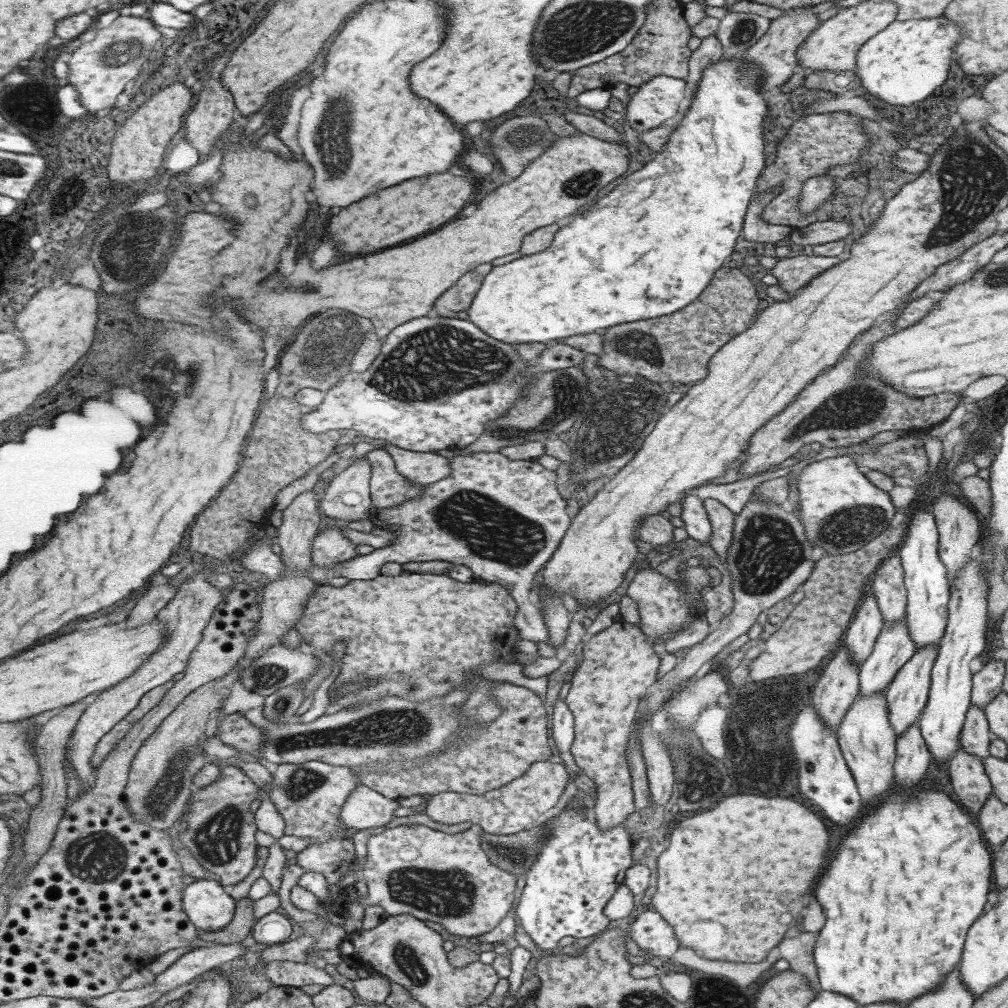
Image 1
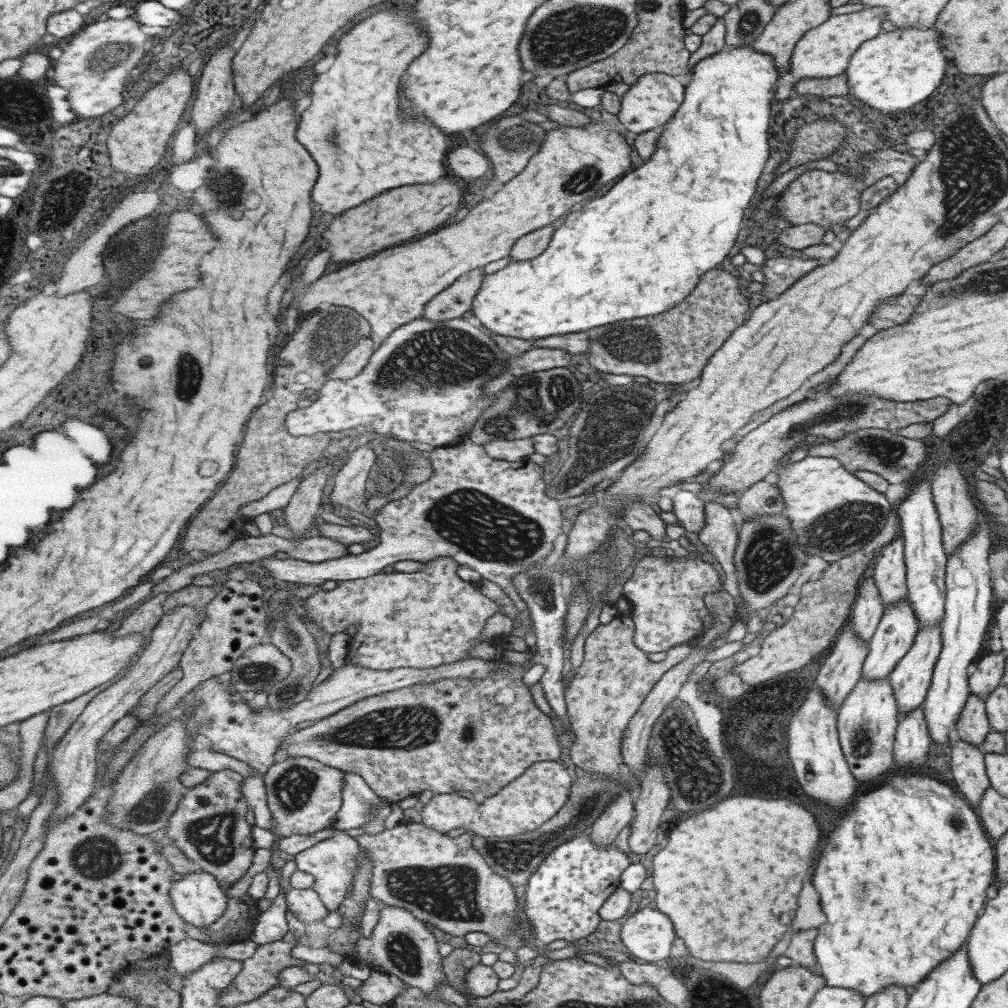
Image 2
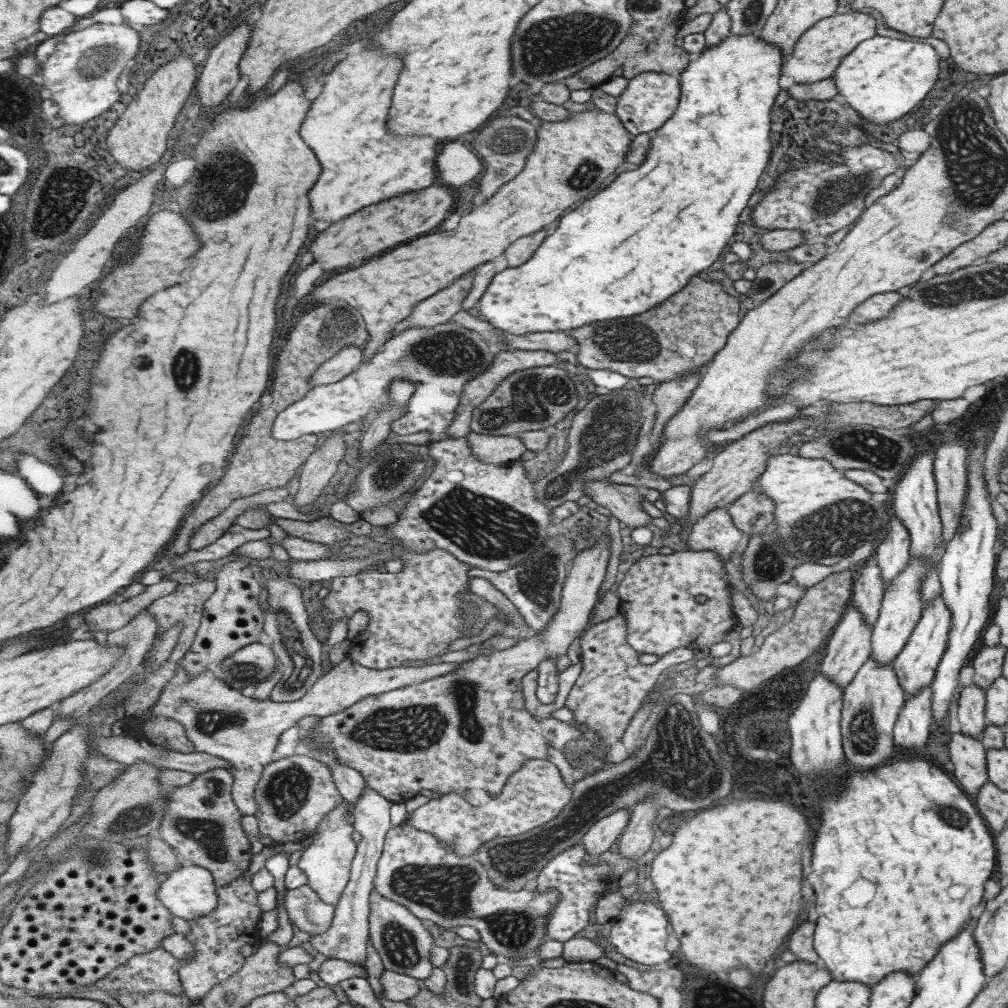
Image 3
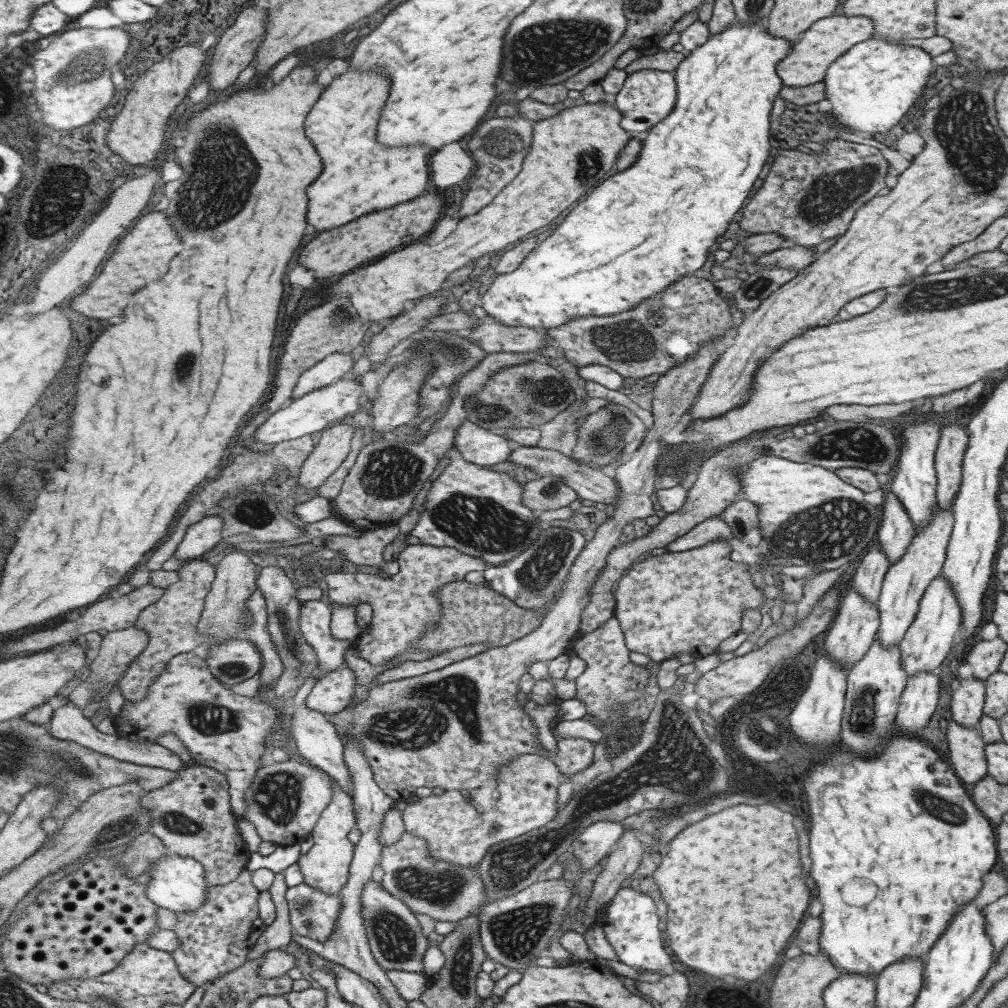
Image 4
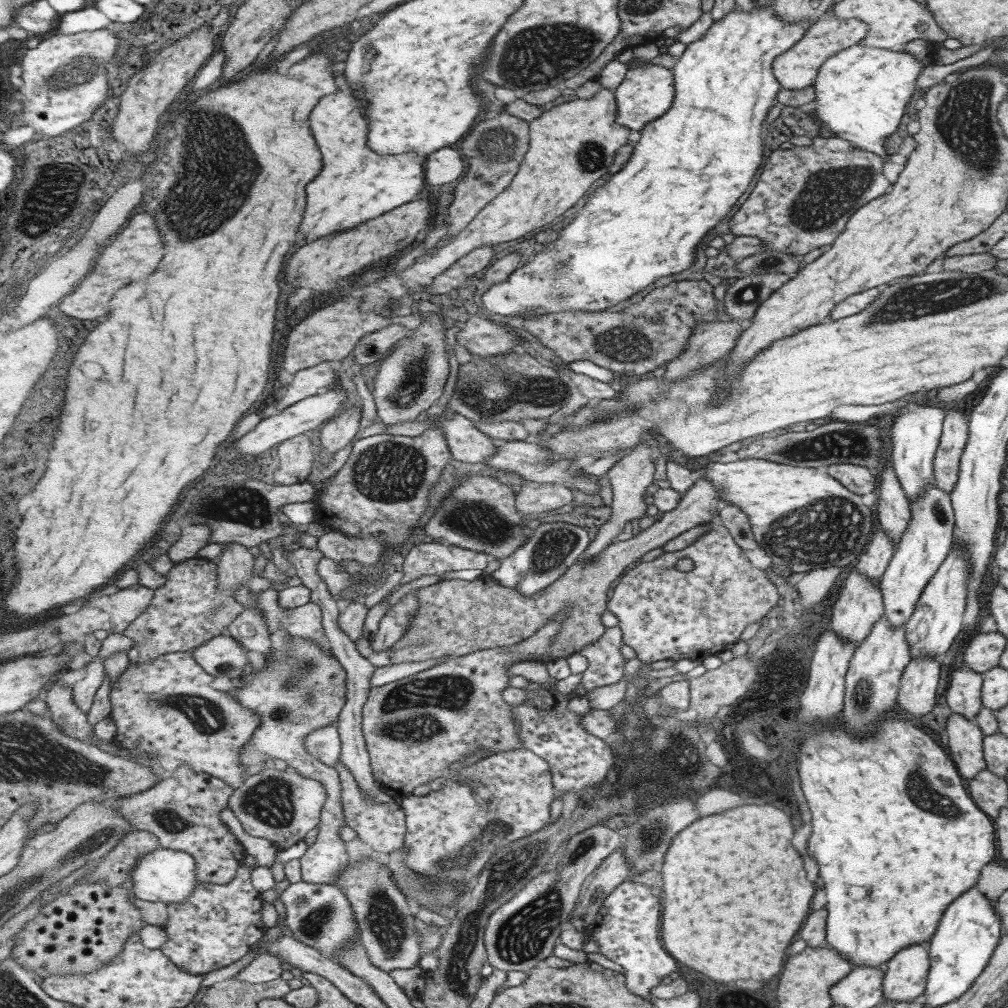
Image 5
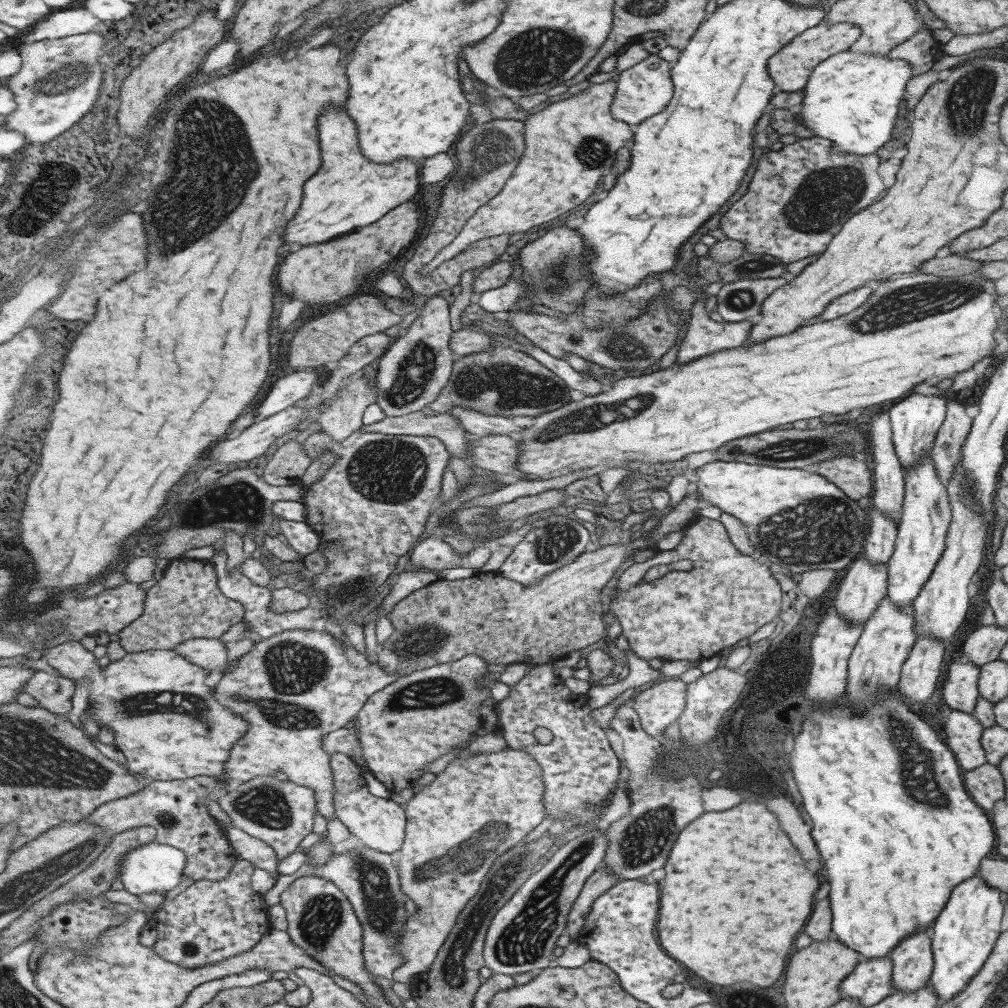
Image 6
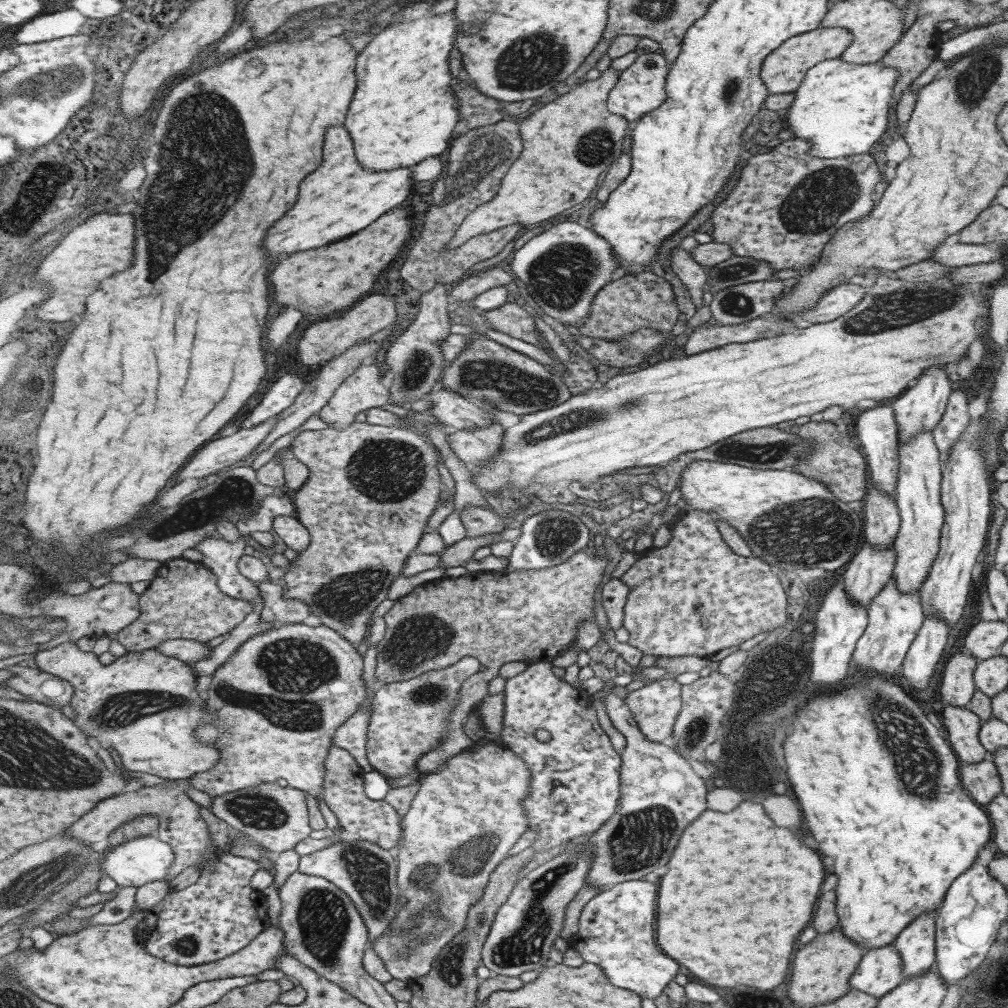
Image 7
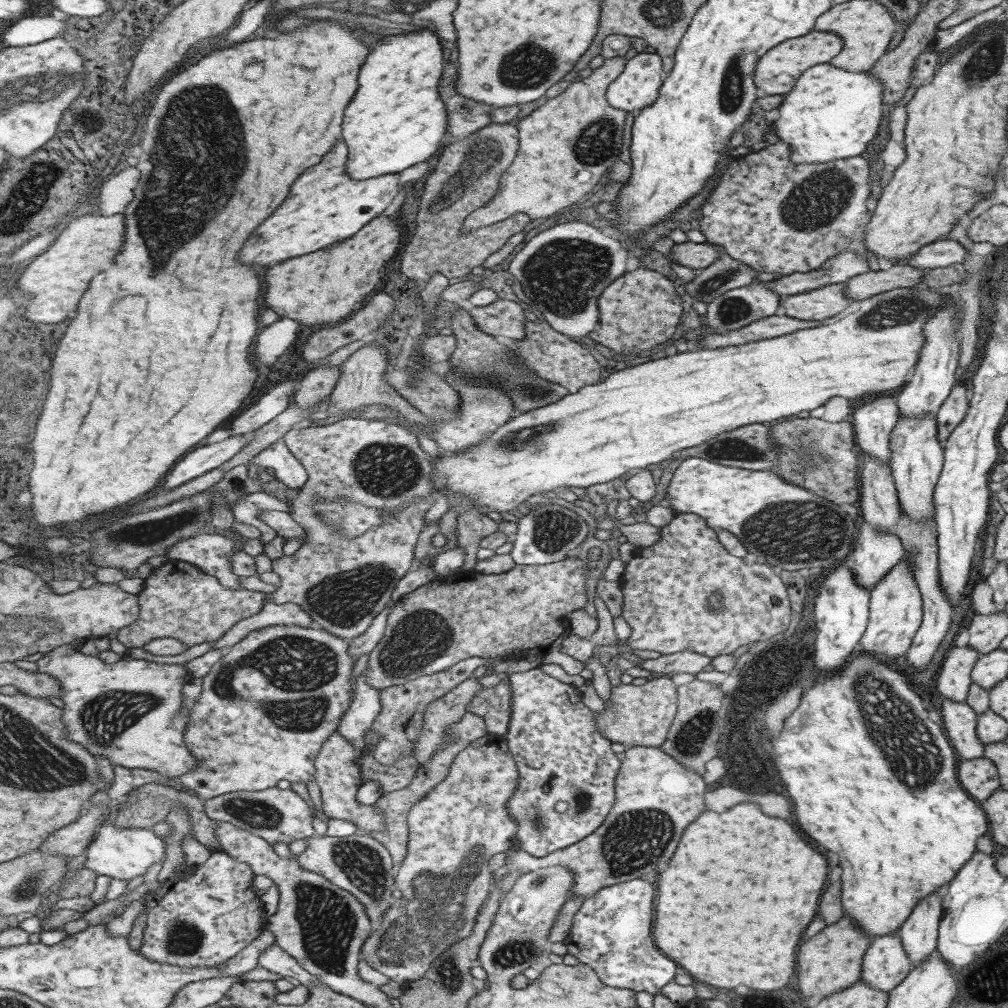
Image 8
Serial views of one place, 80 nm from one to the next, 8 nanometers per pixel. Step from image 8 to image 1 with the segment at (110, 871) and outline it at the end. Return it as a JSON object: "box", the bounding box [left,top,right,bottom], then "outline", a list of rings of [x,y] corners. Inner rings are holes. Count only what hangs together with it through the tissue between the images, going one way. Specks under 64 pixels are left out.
{"box":[183,879,237,931],"outline":[[[197,879],[188,884],[183,901],[185,912],[203,931],[223,931],[237,910],[237,900],[213,879]]]}

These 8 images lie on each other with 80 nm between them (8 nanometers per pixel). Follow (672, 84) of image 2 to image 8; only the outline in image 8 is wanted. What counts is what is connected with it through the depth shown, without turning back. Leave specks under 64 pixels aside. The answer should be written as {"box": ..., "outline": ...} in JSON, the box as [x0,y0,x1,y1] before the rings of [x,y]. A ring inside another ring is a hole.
{"box":[605,52,664,115],"outline":[[[642,52],[625,61],[623,70],[607,86],[605,99],[611,108],[636,115],[657,100],[664,72],[655,53]]]}

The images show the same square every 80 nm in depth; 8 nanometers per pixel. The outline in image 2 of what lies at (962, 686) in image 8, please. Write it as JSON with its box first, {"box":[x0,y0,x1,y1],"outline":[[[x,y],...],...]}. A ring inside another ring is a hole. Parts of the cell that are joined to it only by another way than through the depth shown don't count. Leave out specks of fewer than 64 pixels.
{"box":[956,693,990,748],"outline":[[[969,693],[956,723],[957,736],[960,740],[978,748],[990,730],[983,698]]]}

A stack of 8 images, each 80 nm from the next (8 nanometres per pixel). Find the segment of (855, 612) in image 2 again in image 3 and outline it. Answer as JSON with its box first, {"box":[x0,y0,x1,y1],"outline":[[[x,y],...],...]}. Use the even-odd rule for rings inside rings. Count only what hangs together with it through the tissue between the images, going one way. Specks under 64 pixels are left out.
{"box":[851,557,884,626],"outline":[[[867,557],[867,563],[859,573],[853,576],[851,590],[852,605],[863,615],[868,625],[873,626],[876,621],[880,602],[884,594],[881,586],[881,575],[875,557]]]}

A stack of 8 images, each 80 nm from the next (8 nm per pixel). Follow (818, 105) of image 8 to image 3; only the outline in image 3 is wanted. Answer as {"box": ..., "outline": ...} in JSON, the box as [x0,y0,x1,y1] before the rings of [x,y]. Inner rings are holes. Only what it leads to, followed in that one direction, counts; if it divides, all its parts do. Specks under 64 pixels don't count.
{"box":[832,35,939,124],"outline":[[[875,35],[862,41],[845,56],[832,72],[832,79],[837,89],[836,99],[841,100],[854,113],[854,116],[865,118],[871,124],[889,124],[903,114],[907,114],[925,94],[931,90],[939,74],[939,56],[927,44],[914,41],[903,41]]]}

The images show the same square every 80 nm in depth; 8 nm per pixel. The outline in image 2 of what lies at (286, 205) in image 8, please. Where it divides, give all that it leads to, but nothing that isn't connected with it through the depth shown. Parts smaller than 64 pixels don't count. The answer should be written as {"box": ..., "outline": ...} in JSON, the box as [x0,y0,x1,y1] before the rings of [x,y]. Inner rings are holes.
{"box":[297,8,453,216],"outline":[[[395,8],[385,10],[385,14],[377,12],[343,35],[343,40],[339,42],[339,53],[334,62],[330,62],[329,72],[318,75],[312,83],[315,85],[315,95],[307,110],[300,115],[297,140],[305,142],[305,146],[313,150],[313,158],[317,158],[319,178],[313,190],[313,202],[321,208],[321,212],[337,216],[387,190],[409,184],[429,184],[445,176],[445,158],[449,146],[453,146],[453,138],[429,122],[403,122],[399,116],[401,108],[397,98],[401,76],[407,72],[407,66],[427,48],[427,38],[419,32],[417,22],[410,14],[401,16]]]}

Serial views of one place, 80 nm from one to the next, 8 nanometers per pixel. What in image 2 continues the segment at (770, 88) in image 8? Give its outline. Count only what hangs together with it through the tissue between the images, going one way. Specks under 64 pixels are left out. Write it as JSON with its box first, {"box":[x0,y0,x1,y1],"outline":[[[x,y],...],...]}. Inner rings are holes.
{"box":[788,7,886,79],"outline":[[[866,7],[859,12],[829,16],[815,28],[807,30],[795,44],[791,54],[788,72],[795,79],[827,78],[842,74],[847,68],[851,54],[859,48],[861,42],[877,36],[881,32],[881,21],[886,17],[881,7]]]}

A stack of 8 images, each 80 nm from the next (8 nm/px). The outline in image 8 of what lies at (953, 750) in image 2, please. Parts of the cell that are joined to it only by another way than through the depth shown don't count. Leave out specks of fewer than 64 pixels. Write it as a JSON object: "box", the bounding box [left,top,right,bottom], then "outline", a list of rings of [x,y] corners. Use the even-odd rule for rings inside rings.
{"box":[939,699,984,759],"outline":[[[943,699],[939,710],[947,740],[960,759],[974,759],[982,756],[984,745],[977,738],[976,712],[965,702]]]}

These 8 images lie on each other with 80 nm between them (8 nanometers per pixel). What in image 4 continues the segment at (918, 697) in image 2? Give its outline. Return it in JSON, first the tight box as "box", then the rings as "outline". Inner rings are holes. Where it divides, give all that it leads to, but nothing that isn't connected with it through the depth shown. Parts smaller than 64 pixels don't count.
{"box":[898,573,961,678],"outline":[[[938,573],[918,600],[917,612],[898,644],[906,678],[919,671],[938,670],[939,664],[951,650],[953,636],[959,628],[961,617],[961,607],[957,604],[957,599],[953,596],[945,577]]]}

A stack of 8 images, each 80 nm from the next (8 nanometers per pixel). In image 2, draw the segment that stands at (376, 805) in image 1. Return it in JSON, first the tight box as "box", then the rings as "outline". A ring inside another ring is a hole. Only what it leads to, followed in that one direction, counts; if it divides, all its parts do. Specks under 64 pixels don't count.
{"box":[333,771,391,829],"outline":[[[344,771],[342,795],[344,798],[343,806],[333,820],[337,829],[361,828],[372,819],[372,812],[377,803],[385,801],[391,804],[390,801],[379,796],[356,772]]]}

